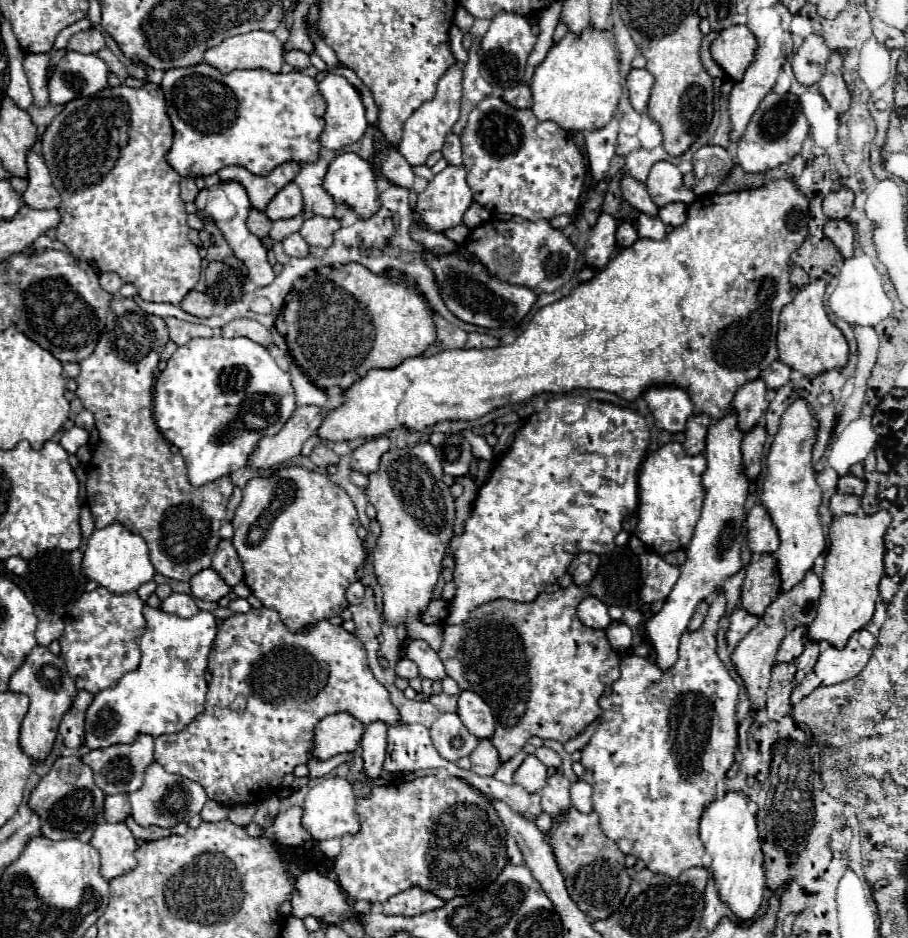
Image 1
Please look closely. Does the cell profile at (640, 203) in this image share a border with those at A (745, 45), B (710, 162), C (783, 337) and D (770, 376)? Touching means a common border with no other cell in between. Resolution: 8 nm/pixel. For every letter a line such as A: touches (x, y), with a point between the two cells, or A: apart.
A: apart
B: apart
C: apart
D: apart

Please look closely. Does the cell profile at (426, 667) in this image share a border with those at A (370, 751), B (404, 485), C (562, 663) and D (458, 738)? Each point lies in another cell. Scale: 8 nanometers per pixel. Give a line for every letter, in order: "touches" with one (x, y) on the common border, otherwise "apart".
A: apart
B: touches (425, 642)
C: touches (442, 663)
D: apart

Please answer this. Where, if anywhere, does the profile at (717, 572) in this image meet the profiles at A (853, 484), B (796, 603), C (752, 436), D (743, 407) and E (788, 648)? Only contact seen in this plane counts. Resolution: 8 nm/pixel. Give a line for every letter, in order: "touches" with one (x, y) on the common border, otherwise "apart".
A: apart
B: apart
C: touches (742, 460)
D: touches (736, 420)
E: apart

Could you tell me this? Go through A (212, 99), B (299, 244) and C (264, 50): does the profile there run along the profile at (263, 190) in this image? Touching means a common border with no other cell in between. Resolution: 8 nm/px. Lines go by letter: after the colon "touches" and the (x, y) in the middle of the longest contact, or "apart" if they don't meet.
A: touches (257, 173)
B: apart
C: apart

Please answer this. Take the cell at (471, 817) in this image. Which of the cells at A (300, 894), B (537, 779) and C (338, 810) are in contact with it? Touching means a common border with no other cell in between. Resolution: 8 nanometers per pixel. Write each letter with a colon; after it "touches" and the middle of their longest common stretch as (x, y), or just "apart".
A: touches (340, 886)
B: apart
C: touches (357, 818)

